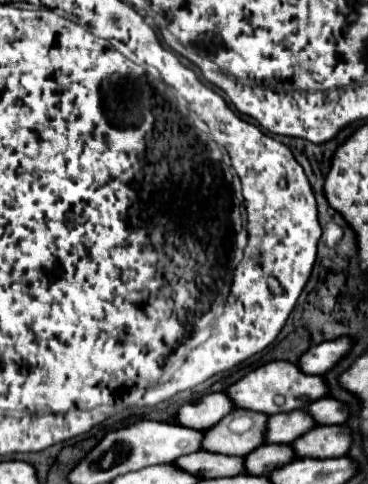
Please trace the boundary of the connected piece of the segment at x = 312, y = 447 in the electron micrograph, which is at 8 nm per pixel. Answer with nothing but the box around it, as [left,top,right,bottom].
[290,425,352,459]

